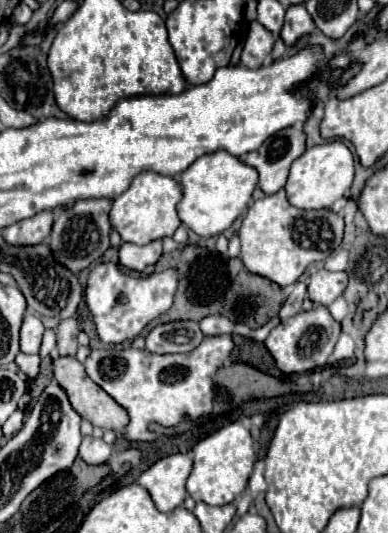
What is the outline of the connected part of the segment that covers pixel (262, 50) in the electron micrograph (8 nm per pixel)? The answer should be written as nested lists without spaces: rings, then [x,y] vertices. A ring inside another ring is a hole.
[[[251,21],[249,35],[241,53],[241,63],[245,67],[261,67],[263,61],[269,57],[273,43],[275,43],[275,35],[267,33],[267,29],[259,25],[259,21]]]

